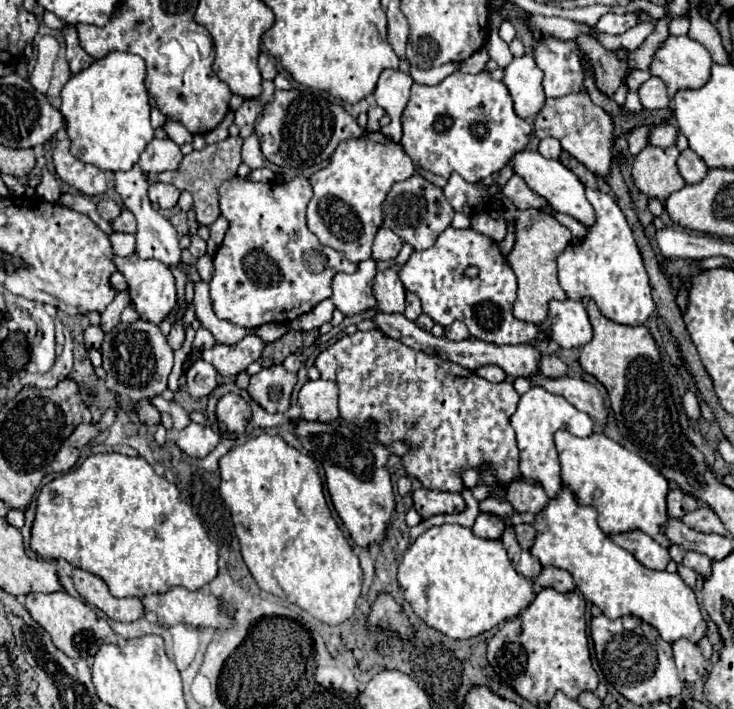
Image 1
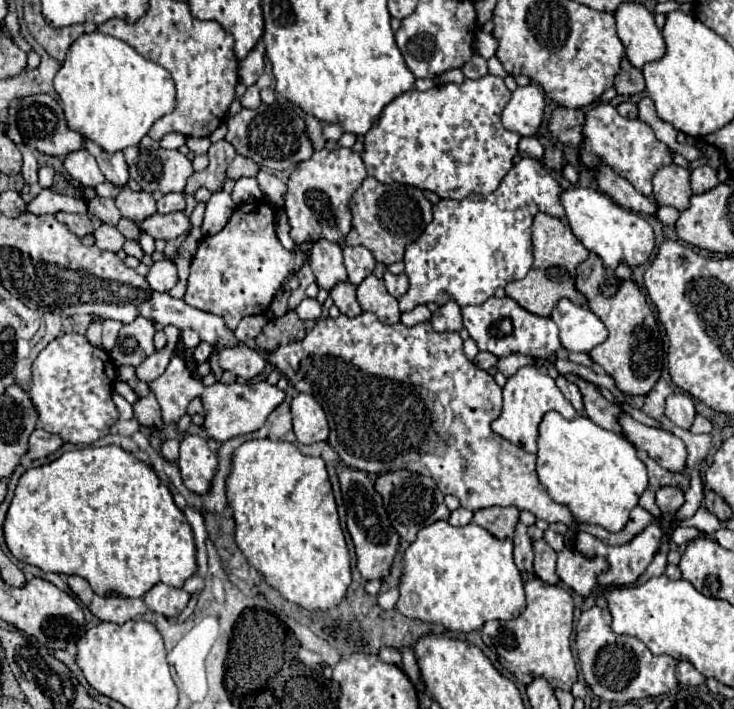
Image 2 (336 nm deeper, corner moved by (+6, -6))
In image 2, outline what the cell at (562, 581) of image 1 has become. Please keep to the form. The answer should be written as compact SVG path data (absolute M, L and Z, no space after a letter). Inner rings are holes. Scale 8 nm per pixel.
M518 521L518 525L516 525L512 541L514 541L514 563L516 563L516 567L522 573L524 571L532 573L532 559L534 559L532 541L530 541L530 537L526 533L526 525L522 521Z

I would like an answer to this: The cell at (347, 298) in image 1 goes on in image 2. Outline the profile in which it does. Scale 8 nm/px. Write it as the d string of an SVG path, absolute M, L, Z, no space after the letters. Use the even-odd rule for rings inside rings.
M320 239L310 249L310 267L318 287L332 289L338 281L346 281L346 267L342 259L342 245Z

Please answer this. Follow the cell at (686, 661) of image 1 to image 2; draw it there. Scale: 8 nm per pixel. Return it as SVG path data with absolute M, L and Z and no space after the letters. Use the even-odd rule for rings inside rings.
M680 661L676 665L676 679L682 685L702 685L702 683L706 683L706 677L702 673L698 673L694 669L694 665L688 663L688 661Z

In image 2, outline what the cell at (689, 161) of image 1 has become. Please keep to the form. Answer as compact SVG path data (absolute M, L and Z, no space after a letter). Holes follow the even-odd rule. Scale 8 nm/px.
M700 165L692 171L692 191L694 193L706 193L718 185L718 175L708 165Z

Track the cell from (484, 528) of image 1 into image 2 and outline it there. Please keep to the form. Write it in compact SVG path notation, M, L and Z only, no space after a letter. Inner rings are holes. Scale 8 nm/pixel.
M458 507L458 509L452 511L452 515L450 515L448 521L450 521L450 525L468 525L470 523L470 517L472 517L472 513L468 509Z

